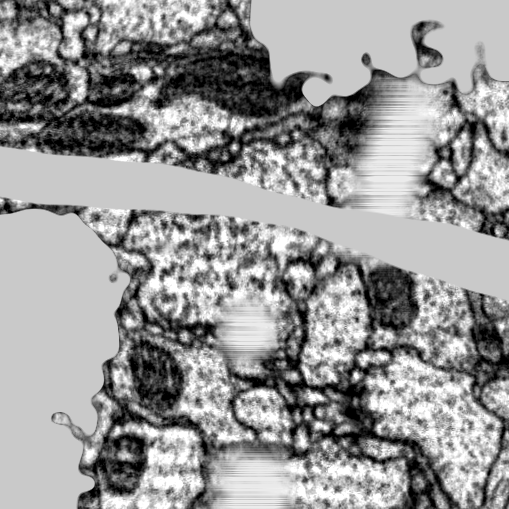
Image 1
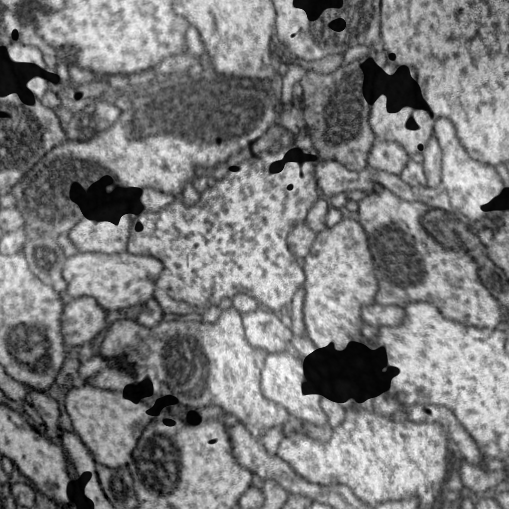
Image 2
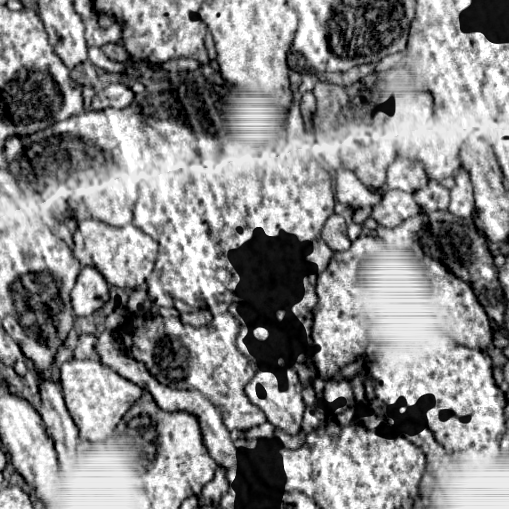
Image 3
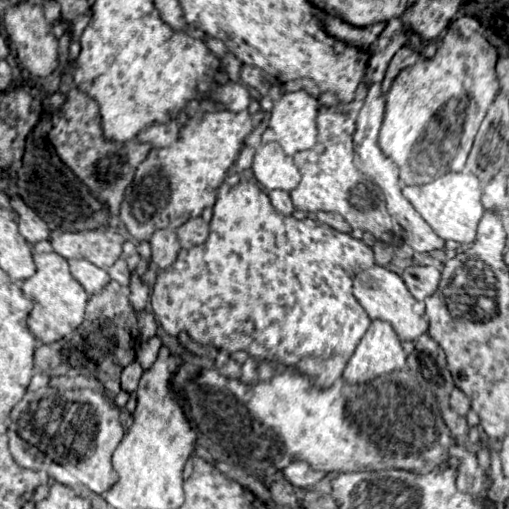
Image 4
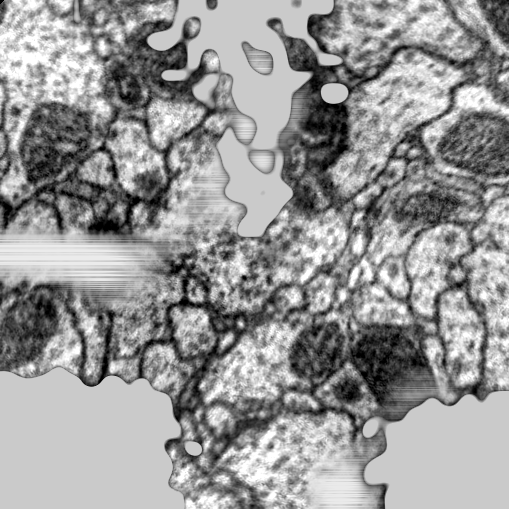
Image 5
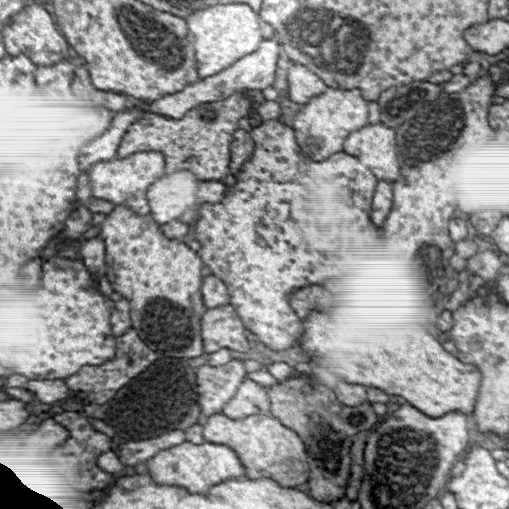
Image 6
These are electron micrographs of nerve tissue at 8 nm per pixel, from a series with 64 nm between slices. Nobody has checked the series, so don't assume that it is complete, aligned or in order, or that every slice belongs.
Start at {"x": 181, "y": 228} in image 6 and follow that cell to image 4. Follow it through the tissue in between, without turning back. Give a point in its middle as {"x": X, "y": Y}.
{"x": 245, "y": 159}

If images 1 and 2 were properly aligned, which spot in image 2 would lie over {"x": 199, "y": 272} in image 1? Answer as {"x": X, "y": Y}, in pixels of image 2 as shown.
{"x": 211, "y": 254}

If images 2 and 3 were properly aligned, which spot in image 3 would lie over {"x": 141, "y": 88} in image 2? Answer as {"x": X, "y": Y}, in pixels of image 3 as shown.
{"x": 159, "y": 79}

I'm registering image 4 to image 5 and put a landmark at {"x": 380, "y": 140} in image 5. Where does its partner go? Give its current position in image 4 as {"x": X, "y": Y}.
{"x": 154, "y": 405}

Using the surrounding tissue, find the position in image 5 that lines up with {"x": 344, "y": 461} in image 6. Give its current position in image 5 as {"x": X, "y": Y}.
{"x": 450, "y": 190}

